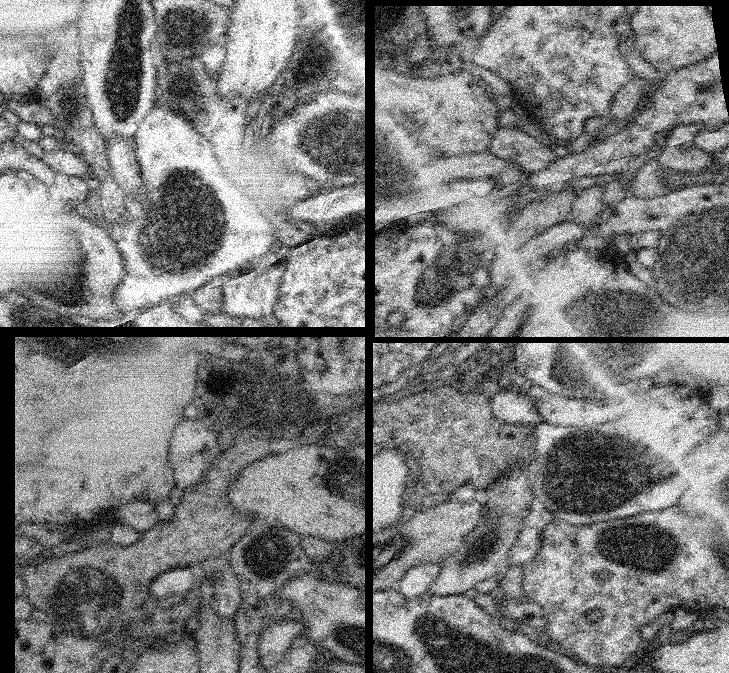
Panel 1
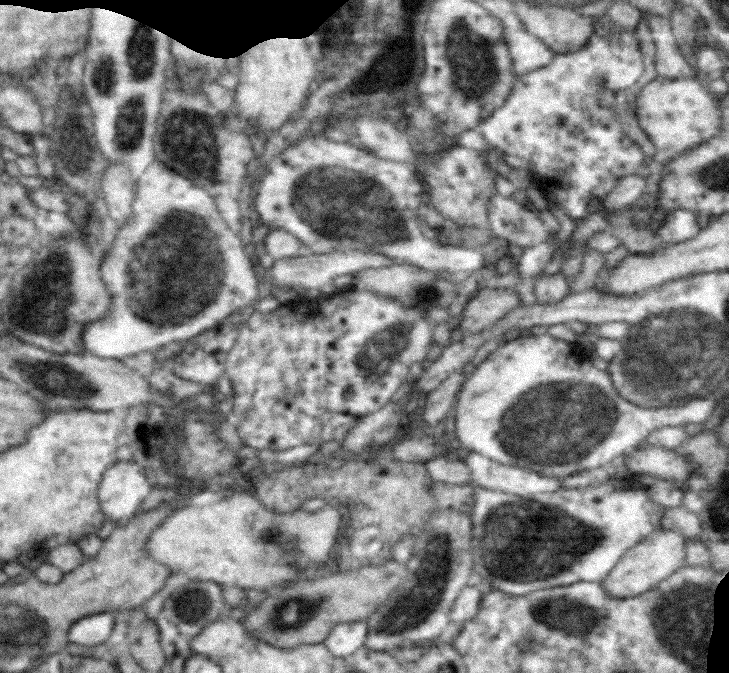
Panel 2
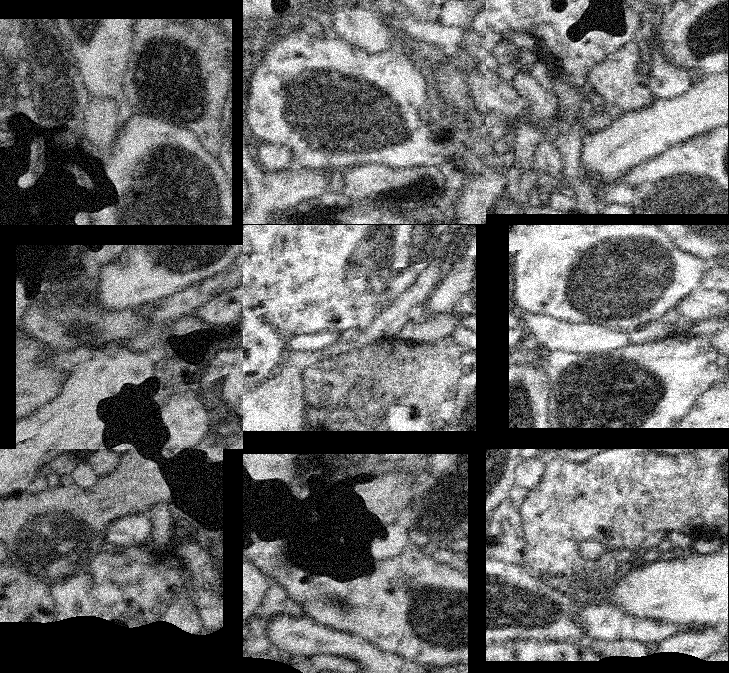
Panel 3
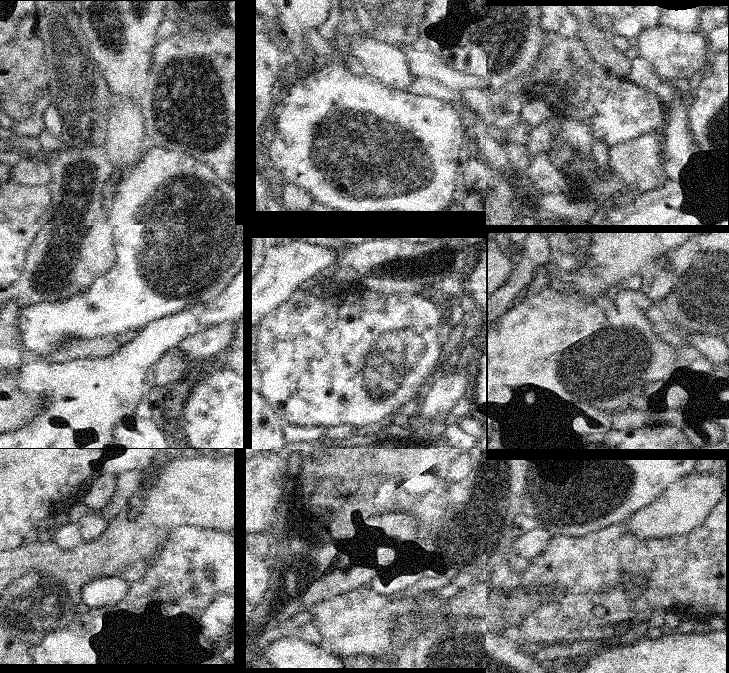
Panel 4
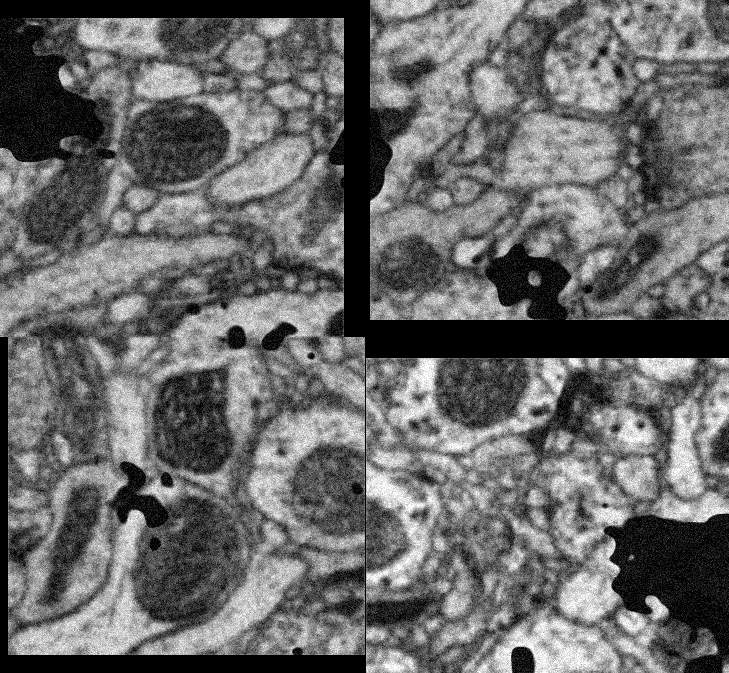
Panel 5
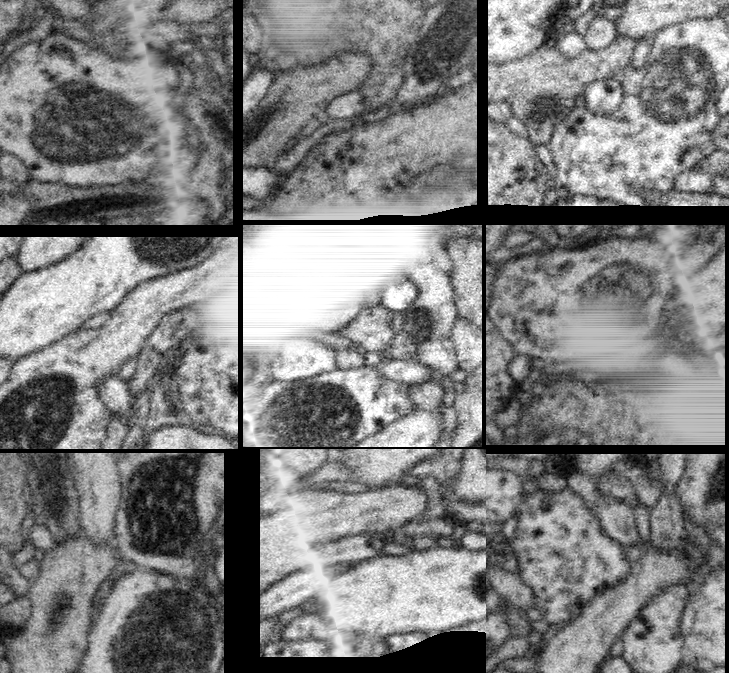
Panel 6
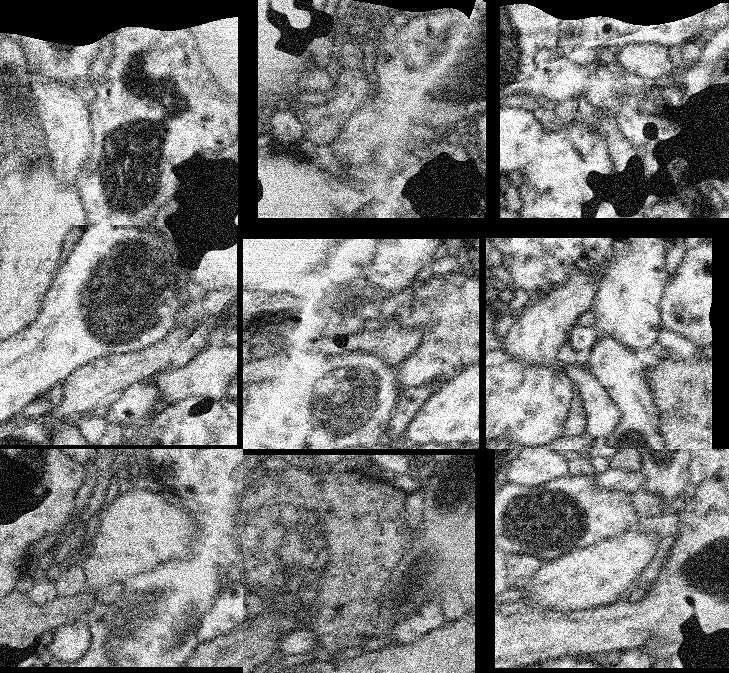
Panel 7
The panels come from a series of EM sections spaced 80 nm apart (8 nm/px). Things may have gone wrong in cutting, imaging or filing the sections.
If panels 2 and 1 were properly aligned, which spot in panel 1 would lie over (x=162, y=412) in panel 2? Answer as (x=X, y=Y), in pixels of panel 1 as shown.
(x=220, y=365)

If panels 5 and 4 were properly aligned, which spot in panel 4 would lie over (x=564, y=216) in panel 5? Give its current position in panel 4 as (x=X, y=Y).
(x=189, y=556)

